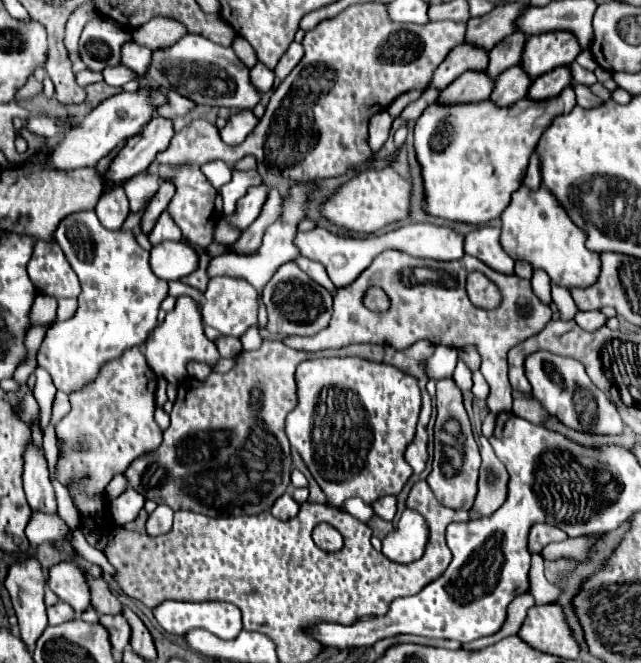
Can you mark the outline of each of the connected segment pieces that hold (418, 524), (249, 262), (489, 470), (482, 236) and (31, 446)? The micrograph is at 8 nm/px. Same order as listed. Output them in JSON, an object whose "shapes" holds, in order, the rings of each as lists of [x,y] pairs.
{"shapes":[[[[404,511],[398,527],[382,539],[382,553],[396,563],[410,563],[420,559],[428,539],[426,529],[426,521],[418,513]]],[[[314,179],[310,181],[300,181],[294,183],[288,191],[288,195],[284,197],[282,203],[282,211],[280,217],[274,221],[272,227],[266,227],[264,237],[262,237],[262,247],[253,255],[234,255],[234,253],[226,253],[220,257],[214,257],[208,263],[208,277],[218,277],[220,275],[220,267],[228,267],[228,277],[244,277],[248,283],[252,283],[258,291],[262,291],[262,287],[270,281],[270,277],[274,275],[274,271],[286,263],[286,261],[294,261],[298,257],[298,247],[294,247],[294,235],[298,233],[298,225],[300,221],[306,219],[308,213],[308,201],[310,201],[310,193],[320,189],[320,183],[316,183]]],[[[480,437],[480,455],[482,455],[482,467],[480,467],[478,497],[474,509],[478,509],[482,515],[492,515],[506,501],[508,471],[494,455],[486,437]]],[[[482,227],[466,235],[464,239],[464,253],[474,255],[476,259],[482,259],[488,267],[494,267],[494,271],[502,271],[502,275],[514,273],[512,259],[502,251],[500,247],[500,227]]],[[[30,441],[24,451],[24,493],[26,493],[28,505],[32,509],[56,513],[54,487],[48,475],[50,473],[48,473],[44,449],[34,441]]]]}

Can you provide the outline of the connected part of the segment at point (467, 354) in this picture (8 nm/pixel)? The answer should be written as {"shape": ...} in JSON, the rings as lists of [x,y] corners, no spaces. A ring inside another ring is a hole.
{"shape":[[[466,347],[464,351],[460,349],[458,355],[460,355],[460,359],[462,359],[472,371],[476,371],[476,369],[480,367],[480,355],[478,355],[478,351],[476,351],[474,347]]]}

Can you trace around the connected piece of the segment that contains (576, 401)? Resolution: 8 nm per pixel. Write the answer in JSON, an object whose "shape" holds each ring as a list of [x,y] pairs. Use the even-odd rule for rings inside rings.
{"shape":[[[536,351],[526,357],[526,377],[532,385],[534,397],[548,411],[548,415],[558,419],[562,425],[576,431],[584,431],[584,433],[622,435],[624,423],[614,403],[590,381],[580,361],[552,355],[546,351]]]}

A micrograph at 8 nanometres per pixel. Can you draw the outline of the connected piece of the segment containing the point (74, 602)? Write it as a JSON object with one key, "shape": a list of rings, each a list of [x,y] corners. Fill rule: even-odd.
{"shape":[[[62,561],[48,569],[46,585],[58,595],[60,601],[68,603],[78,615],[90,607],[90,591],[86,579],[78,567]]]}

